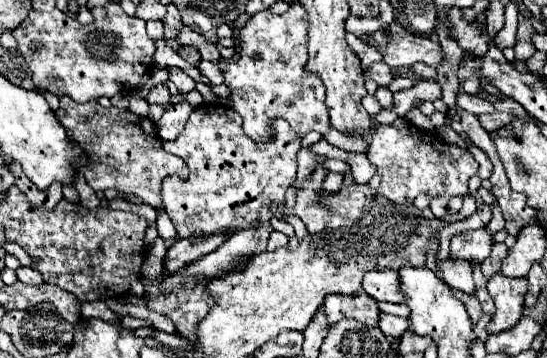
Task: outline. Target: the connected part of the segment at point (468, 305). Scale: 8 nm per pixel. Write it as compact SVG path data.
M453 289L453 295L465 305L465 309L467 309L467 313L471 317L471 323L475 325L479 321L479 317L481 317L481 303L479 303L479 299L475 295L467 295L467 293L457 291L457 289Z

